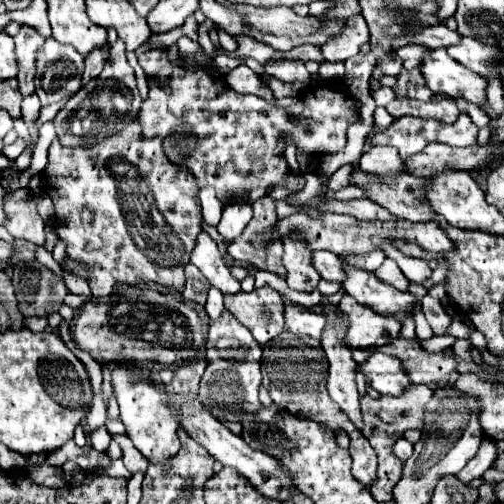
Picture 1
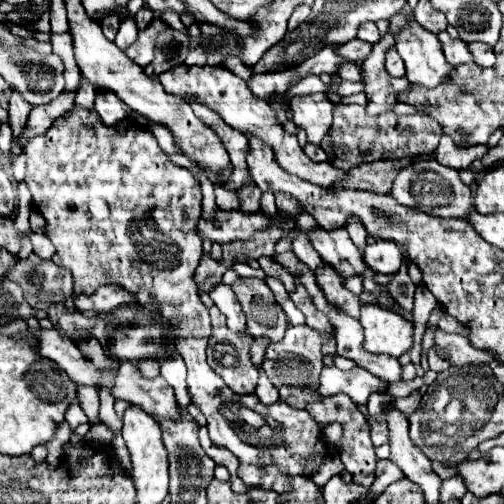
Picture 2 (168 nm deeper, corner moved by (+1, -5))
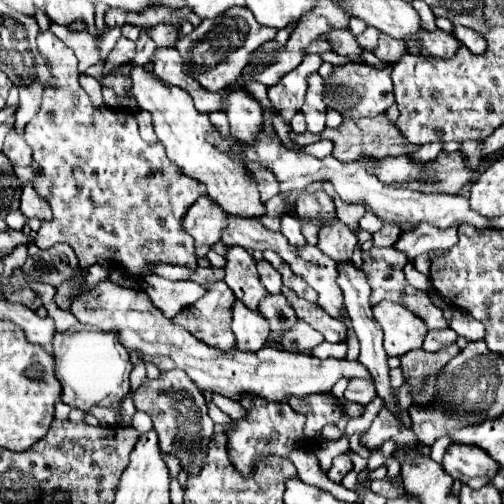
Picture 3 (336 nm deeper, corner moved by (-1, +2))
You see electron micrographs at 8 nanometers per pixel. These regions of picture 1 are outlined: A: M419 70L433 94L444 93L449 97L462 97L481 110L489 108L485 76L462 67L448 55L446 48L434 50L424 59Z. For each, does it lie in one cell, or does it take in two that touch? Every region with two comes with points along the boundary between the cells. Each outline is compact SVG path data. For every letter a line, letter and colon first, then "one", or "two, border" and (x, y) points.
A: one

